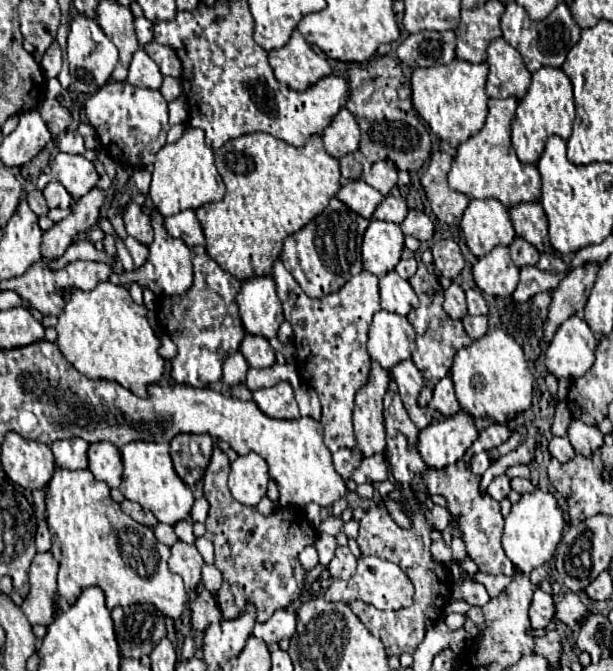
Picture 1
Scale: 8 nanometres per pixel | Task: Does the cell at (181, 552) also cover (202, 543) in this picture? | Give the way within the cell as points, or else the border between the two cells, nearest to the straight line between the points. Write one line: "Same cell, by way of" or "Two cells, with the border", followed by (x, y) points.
Two cells, with the border (195, 544), (197, 550), (199, 551), (199, 554), (202, 556), (205, 562), (205, 565)

